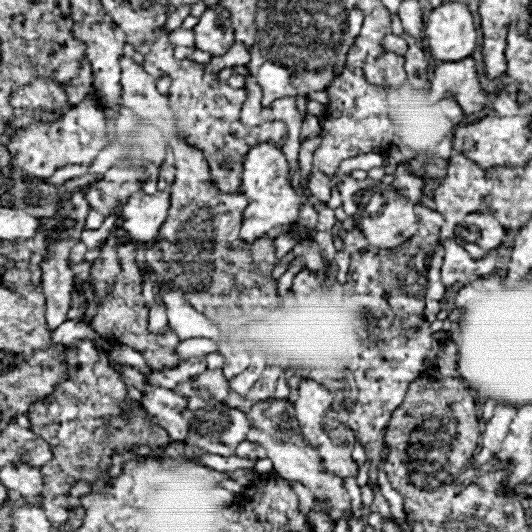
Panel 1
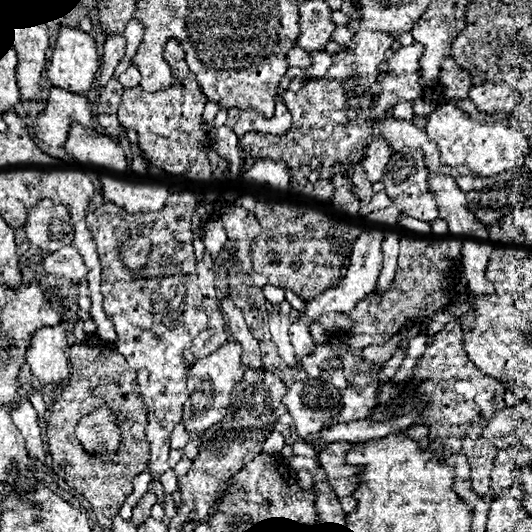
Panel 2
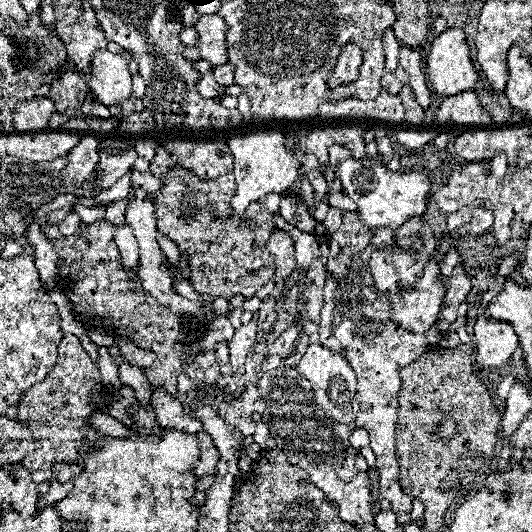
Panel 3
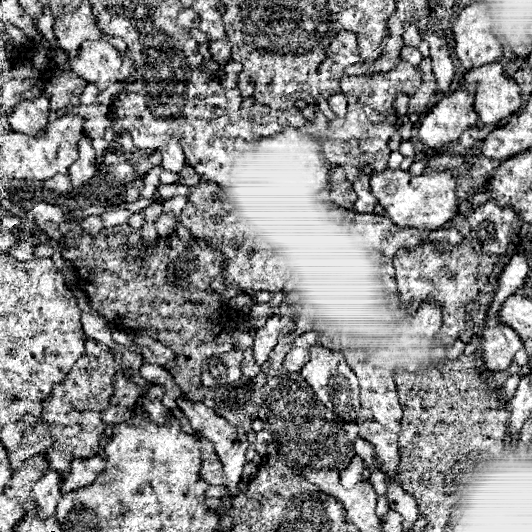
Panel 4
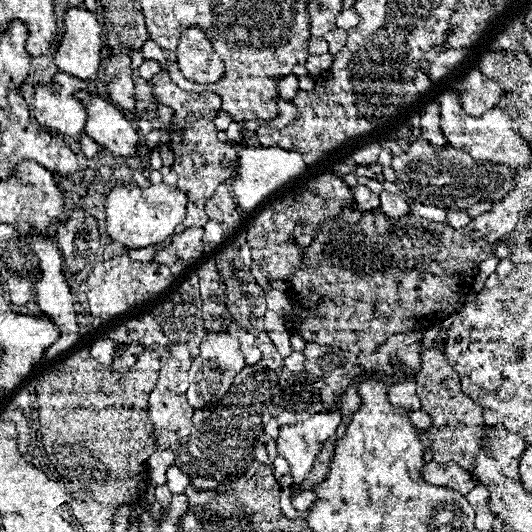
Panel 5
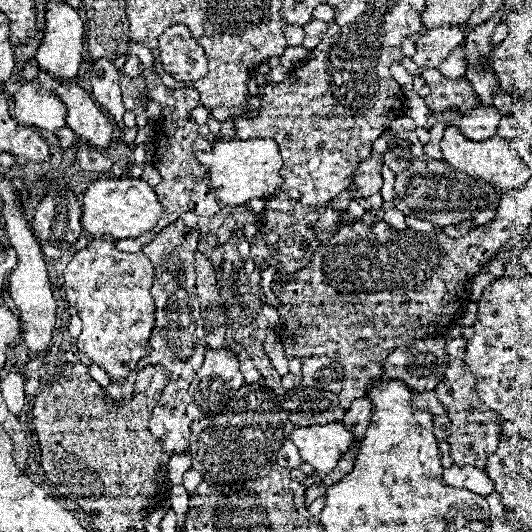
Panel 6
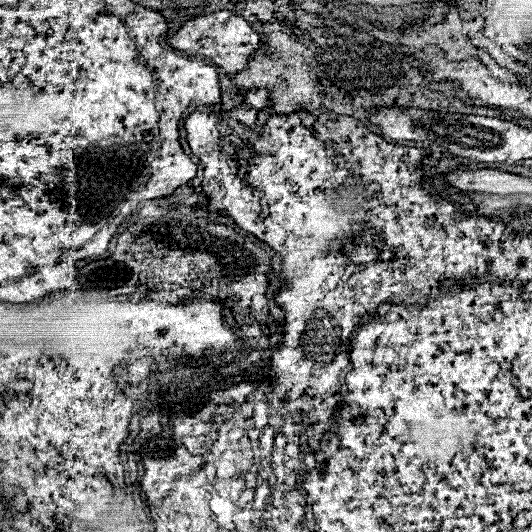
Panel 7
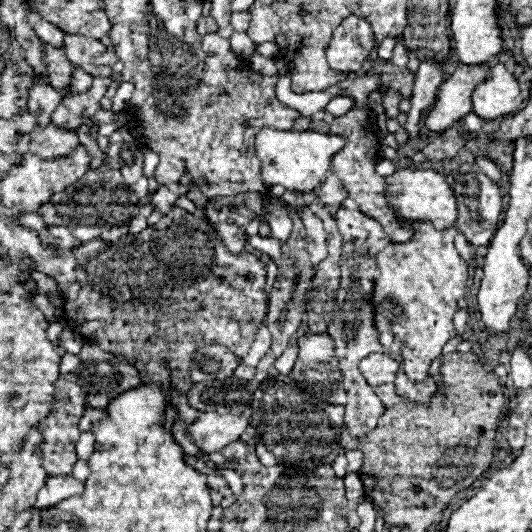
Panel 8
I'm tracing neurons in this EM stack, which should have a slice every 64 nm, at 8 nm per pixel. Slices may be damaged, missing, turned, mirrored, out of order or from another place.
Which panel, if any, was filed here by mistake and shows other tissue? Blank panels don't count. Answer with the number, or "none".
7

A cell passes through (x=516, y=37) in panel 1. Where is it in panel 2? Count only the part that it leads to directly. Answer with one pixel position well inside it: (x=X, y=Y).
(x=0, y=91)

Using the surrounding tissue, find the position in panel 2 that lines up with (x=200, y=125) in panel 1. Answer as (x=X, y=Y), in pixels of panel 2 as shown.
(x=333, y=129)

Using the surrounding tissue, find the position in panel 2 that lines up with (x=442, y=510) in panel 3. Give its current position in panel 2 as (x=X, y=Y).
(x=98, y=516)

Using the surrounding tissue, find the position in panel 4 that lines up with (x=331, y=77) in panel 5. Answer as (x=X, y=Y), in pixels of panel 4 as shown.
(x=209, y=75)

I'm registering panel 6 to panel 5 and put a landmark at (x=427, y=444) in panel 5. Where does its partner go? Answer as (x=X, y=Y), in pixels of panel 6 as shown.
(x=444, y=448)

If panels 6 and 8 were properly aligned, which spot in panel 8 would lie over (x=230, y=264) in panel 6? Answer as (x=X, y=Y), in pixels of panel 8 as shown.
(x=303, y=252)

